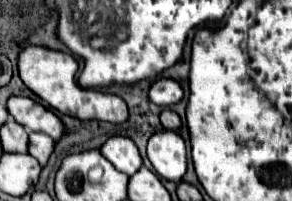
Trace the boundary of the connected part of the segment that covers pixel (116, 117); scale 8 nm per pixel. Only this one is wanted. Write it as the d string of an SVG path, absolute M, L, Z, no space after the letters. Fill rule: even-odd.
M30 47L18 55L18 69L20 69L20 77L26 83L26 87L32 89L52 109L64 115L72 115L78 119L100 119L100 121L110 121L110 123L124 123L128 119L128 107L120 97L100 93L94 89L82 89L76 83L78 63L70 53Z

